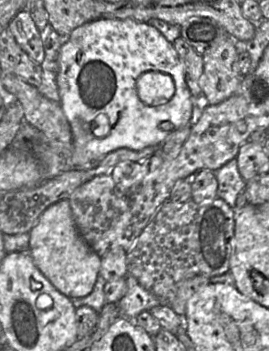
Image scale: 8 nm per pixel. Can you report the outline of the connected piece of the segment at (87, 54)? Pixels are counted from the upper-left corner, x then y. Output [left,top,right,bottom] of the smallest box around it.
[58,18,195,169]

